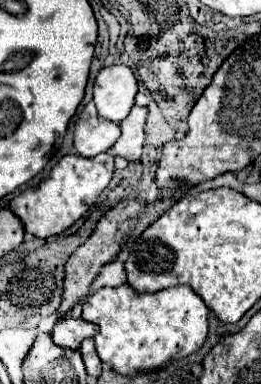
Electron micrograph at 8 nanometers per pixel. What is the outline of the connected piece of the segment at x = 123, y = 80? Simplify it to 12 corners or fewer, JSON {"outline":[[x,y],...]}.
{"outline":[[127,65],[99,71],[93,101],[103,119],[121,123],[135,101]]}

